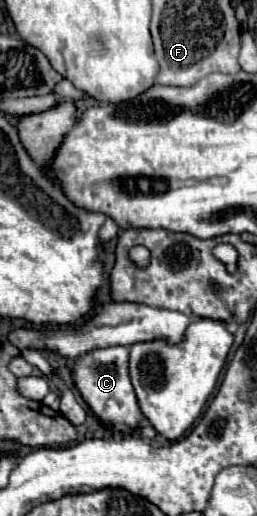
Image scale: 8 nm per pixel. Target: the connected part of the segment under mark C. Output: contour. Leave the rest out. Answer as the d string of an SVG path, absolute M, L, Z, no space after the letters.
M108 346L108 348L96 348L92 352L86 352L84 356L76 358L72 378L84 402L90 406L92 414L102 424L112 426L118 434L130 434L140 426L144 414L140 412L134 388L130 384L126 346Z

